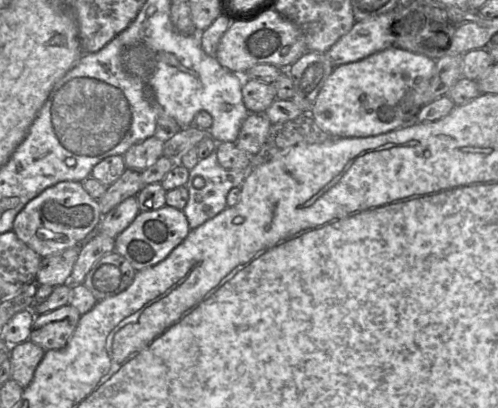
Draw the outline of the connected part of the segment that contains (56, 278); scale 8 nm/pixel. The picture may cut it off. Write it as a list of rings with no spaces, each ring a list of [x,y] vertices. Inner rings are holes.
[[[77,245],[42,258],[36,282],[52,287],[70,283],[70,275],[79,256],[81,246]]]

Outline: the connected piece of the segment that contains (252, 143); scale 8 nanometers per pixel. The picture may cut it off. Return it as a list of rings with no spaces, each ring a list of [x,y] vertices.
[[[250,113],[240,128],[235,144],[249,156],[254,156],[264,145],[271,125],[265,114]]]

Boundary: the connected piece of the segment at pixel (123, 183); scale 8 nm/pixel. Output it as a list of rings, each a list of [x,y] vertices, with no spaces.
[[[126,168],[124,173],[112,185],[107,187],[104,195],[99,199],[95,199],[99,203],[102,216],[126,198],[137,196],[144,186],[141,172]]]

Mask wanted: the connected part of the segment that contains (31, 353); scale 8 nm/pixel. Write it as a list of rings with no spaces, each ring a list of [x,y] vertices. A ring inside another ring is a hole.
[[[29,339],[11,346],[11,379],[25,389],[31,383],[44,354],[45,351]]]

